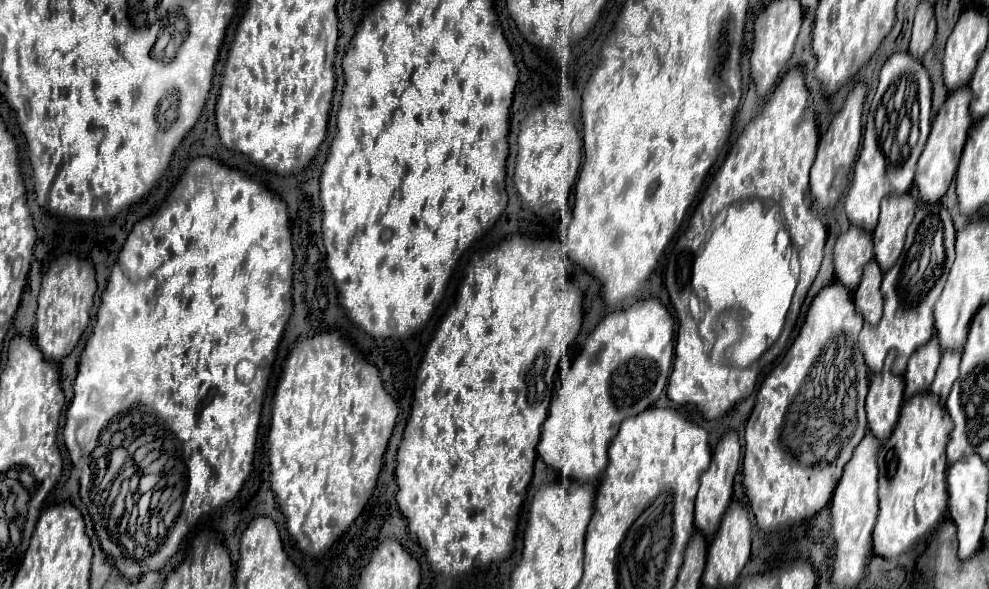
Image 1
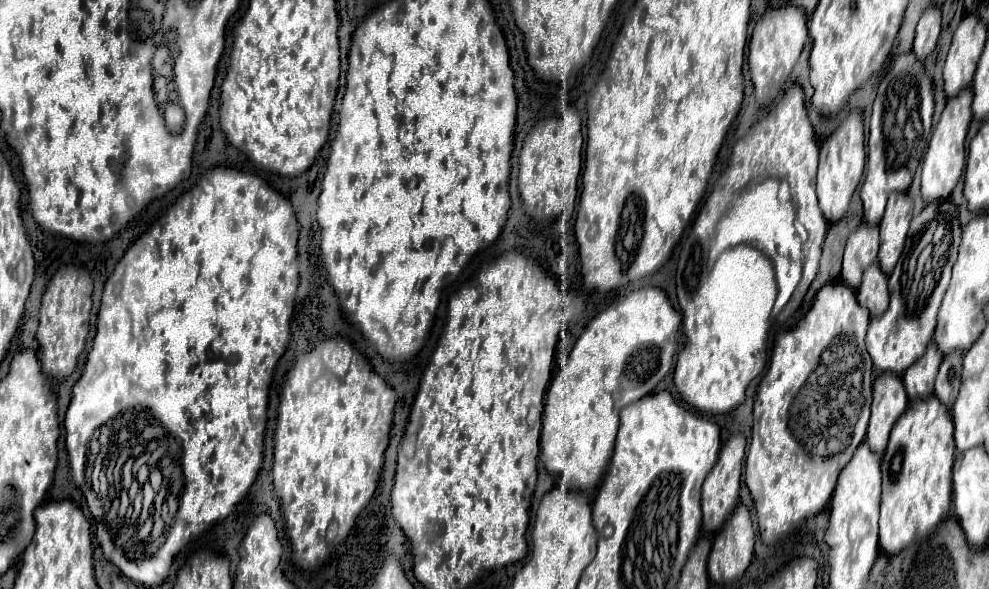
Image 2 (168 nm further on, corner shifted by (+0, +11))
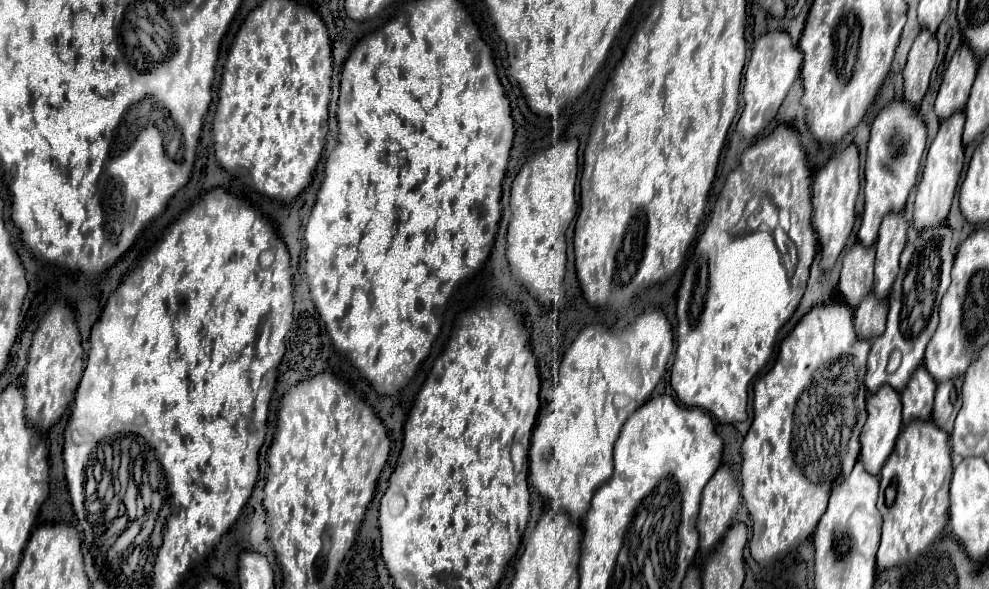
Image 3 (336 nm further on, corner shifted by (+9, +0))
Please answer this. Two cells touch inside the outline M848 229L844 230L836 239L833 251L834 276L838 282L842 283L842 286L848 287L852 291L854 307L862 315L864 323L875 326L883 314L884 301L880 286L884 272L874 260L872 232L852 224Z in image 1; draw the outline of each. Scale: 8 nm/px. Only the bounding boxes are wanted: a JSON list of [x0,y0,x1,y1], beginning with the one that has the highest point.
[[834,224,874,292],[852,260,884,326]]

